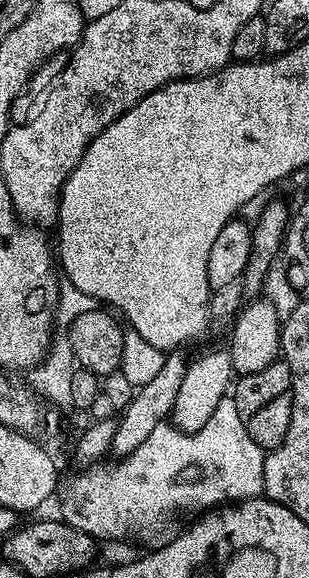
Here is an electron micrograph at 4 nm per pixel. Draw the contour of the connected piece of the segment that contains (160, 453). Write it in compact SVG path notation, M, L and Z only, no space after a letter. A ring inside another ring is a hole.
M232 398L224 399L220 402L220 406L216 406L216 410L212 410L212 418L208 418L208 422L204 426L200 426L198 432L182 432L179 428L175 428L173 423L165 422L156 426L156 430L145 439L144 444L137 446L136 450L130 456L121 457L118 464L106 464L107 462L99 462L83 467L78 470L70 481L63 483L60 488L60 496L62 494L62 512L60 518L68 526L72 526L76 530L84 530L84 534L94 537L95 541L102 540L122 540L127 536L128 539L143 540L144 543L150 544L146 546L158 546L167 539L166 531L170 528L170 519L177 512L182 512L185 508L198 508L197 510L206 510L211 506L222 506L227 502L237 502L240 500L252 500L261 497L264 492L264 462L266 461L266 452L252 440L252 437L244 428L244 424L240 420L239 411L236 410L236 402Z

